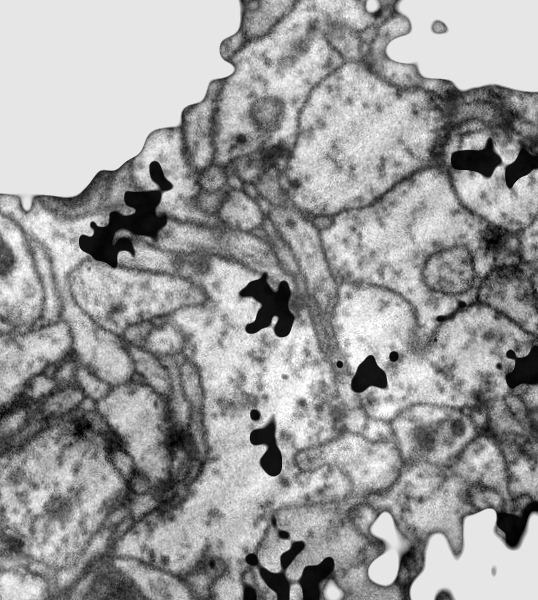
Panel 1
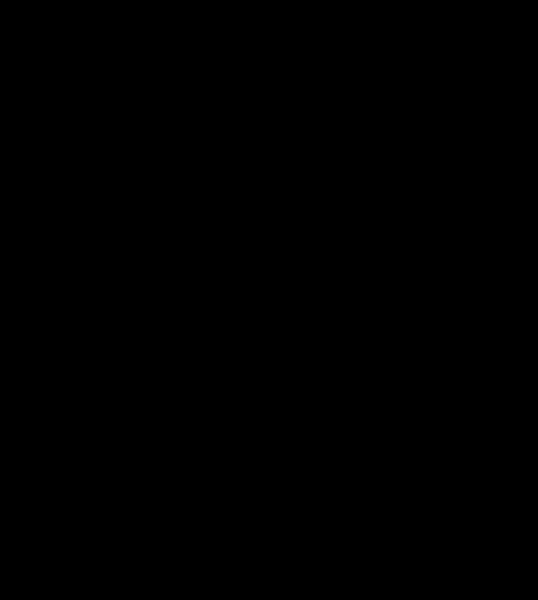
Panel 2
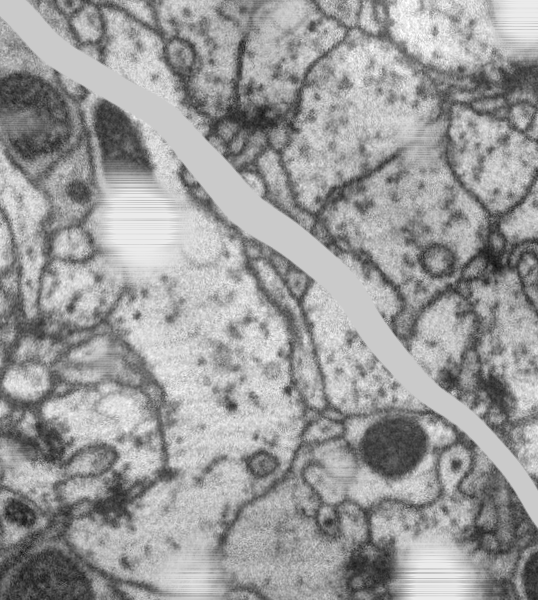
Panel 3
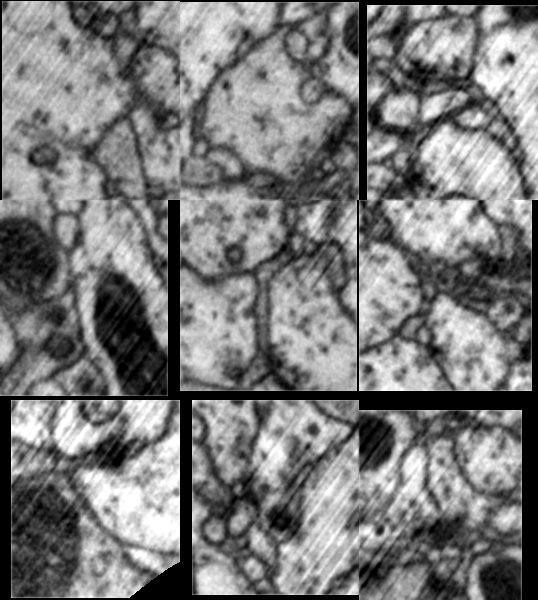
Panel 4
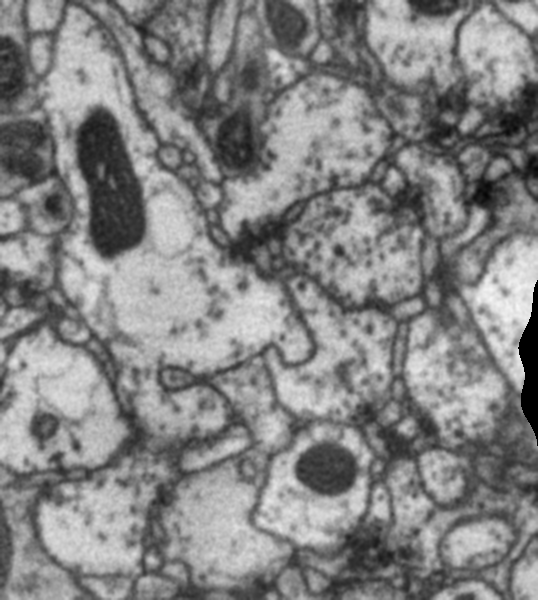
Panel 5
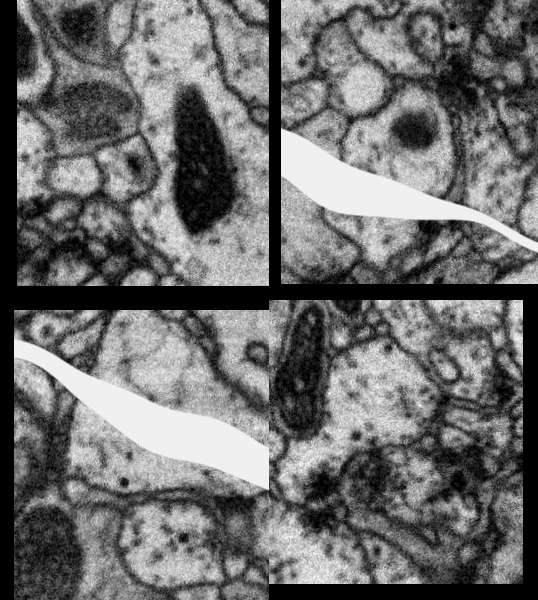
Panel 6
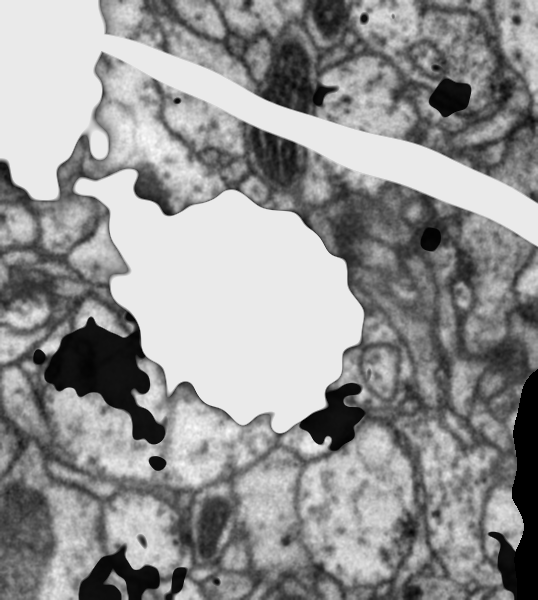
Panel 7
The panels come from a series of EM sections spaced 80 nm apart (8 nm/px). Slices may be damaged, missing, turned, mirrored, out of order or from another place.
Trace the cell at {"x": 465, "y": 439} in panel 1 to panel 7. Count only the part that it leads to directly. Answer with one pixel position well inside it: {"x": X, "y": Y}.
{"x": 358, "y": 510}

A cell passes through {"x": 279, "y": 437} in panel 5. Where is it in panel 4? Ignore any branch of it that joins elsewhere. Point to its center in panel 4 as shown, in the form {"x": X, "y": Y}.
{"x": 119, "y": 154}

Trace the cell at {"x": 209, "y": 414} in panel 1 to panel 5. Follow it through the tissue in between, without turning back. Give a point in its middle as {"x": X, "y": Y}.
{"x": 174, "y": 310}

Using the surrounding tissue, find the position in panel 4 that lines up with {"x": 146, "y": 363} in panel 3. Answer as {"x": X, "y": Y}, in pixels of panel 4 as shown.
{"x": 511, "y": 122}

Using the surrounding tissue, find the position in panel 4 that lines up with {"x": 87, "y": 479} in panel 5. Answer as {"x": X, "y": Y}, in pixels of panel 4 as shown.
{"x": 148, "y": 455}

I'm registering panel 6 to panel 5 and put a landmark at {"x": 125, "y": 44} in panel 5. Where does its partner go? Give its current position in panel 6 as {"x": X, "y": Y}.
{"x": 213, "y": 7}

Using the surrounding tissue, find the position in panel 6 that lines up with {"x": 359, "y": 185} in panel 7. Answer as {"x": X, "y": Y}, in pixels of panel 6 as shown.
{"x": 385, "y": 439}

